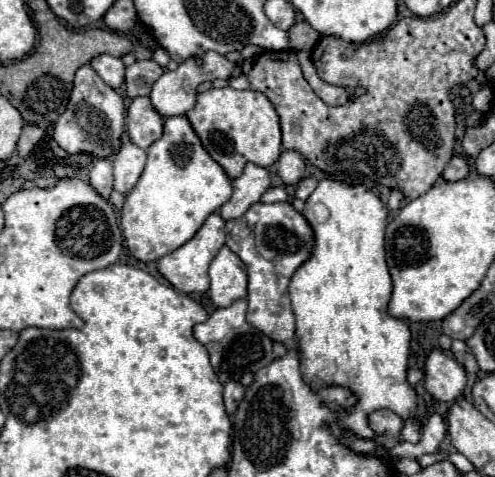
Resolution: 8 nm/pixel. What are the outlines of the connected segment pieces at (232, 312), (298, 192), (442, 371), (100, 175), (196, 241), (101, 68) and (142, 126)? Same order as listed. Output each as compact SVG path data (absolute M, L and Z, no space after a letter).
M235 300L231 306L215 310L207 318L207 322L193 326L193 336L197 338L199 344L205 346L211 368L217 374L219 382L239 380L247 372L257 372L259 368L263 368L263 364L267 364L267 360L273 358L271 338L267 338L263 332L251 326L245 320L245 312L247 312L247 300Z
M303 178L303 180L299 180L297 184L295 184L295 198L299 198L299 200L307 200L309 198L309 194L315 190L315 184L317 184L317 180L315 178Z
M431 350L425 358L425 390L443 402L451 402L463 394L467 384L463 366L443 350Z
M97 158L89 170L89 182L103 198L109 198L113 190L113 162L109 158Z
M211 214L189 242L185 242L183 246L179 246L177 250L173 250L171 254L163 256L157 262L157 270L179 292L185 292L185 294L205 294L209 290L207 268L209 268L211 260L215 258L215 254L221 250L223 244L225 244L225 220L219 214Z
M101 54L89 62L89 66L103 78L103 82L111 88L119 88L125 78L125 66L121 58L115 58L111 54Z
M137 96L127 108L127 136L141 148L149 148L163 132L163 118L151 108L151 100Z

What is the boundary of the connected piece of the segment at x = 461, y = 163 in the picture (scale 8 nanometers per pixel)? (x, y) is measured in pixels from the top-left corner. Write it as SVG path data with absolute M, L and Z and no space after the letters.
M453 156L441 174L441 178L447 182L455 182L455 180L461 180L467 176L469 176L469 166L467 166L465 156Z

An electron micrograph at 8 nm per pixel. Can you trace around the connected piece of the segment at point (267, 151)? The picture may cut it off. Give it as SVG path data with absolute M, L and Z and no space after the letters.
M231 86L211 88L197 94L197 104L185 114L209 156L233 180L247 162L271 166L281 156L281 126L273 104L255 90L235 90Z

